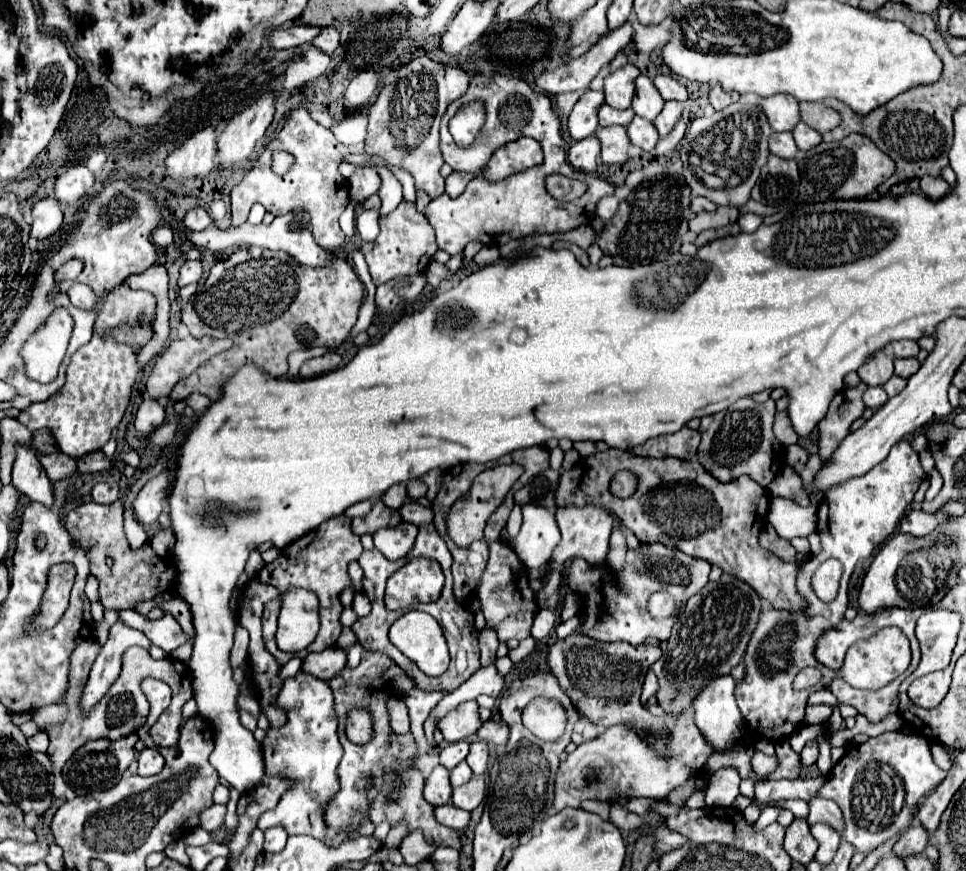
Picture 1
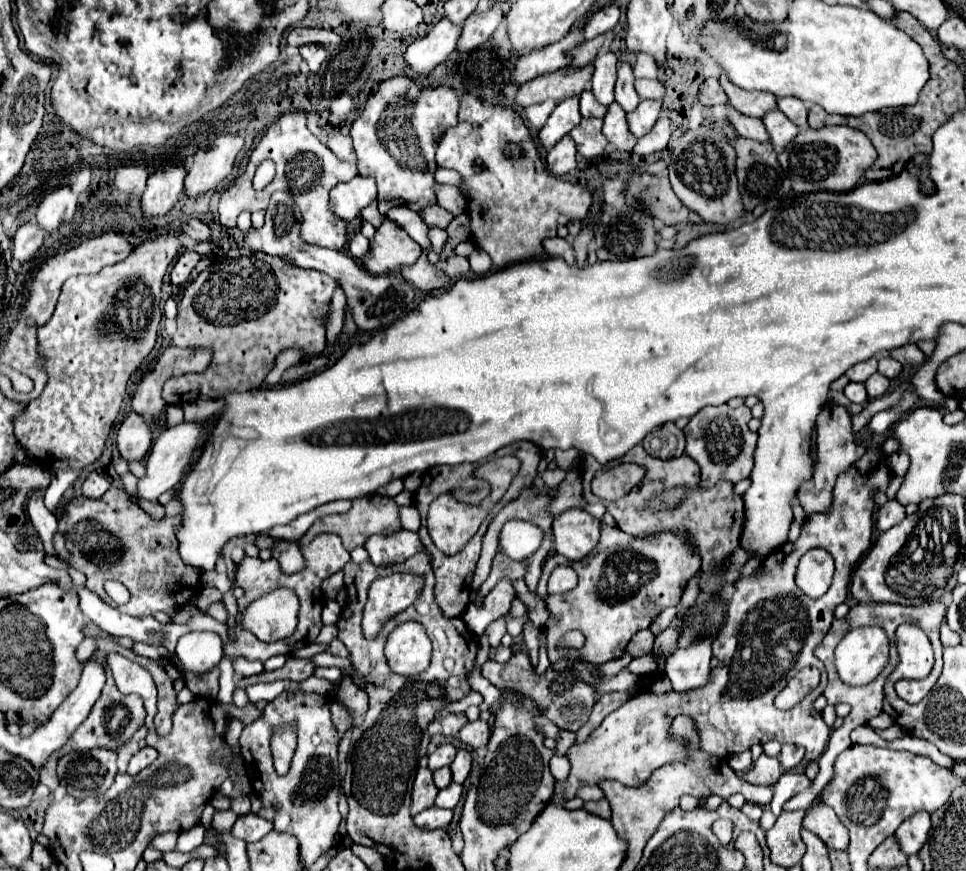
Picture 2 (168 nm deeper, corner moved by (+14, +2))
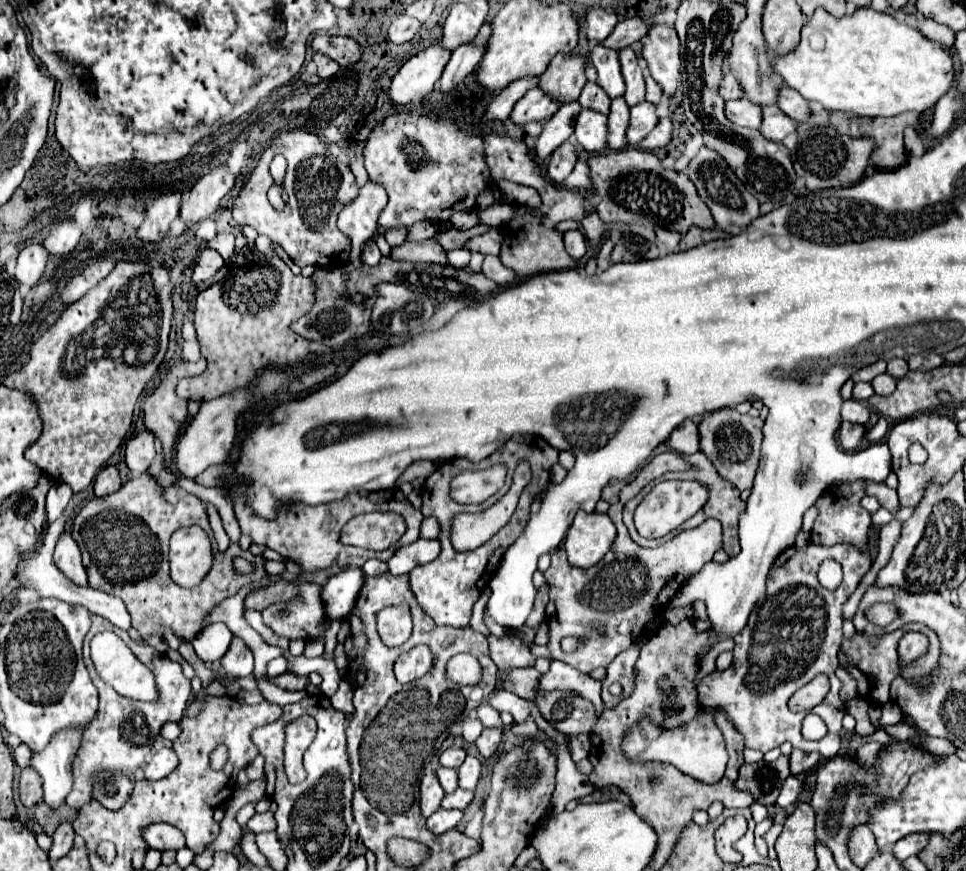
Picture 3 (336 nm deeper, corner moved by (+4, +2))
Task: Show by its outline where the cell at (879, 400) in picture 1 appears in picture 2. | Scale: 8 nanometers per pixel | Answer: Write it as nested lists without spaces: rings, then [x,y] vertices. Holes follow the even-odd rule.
[[[848,383],[848,385],[844,387],[844,395],[846,395],[852,403],[866,403],[866,401],[868,401],[864,383]]]

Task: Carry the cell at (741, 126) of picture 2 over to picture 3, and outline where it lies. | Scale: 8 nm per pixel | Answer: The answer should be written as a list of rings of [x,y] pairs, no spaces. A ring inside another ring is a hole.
[[[736,99],[736,101],[726,101],[726,117],[740,127],[750,127],[750,129],[760,129],[762,125],[762,111],[758,105],[750,103],[748,99]]]

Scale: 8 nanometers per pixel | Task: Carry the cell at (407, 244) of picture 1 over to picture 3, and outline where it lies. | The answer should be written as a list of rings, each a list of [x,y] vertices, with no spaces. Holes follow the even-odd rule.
[[[434,239],[406,241],[398,247],[392,247],[390,257],[398,259],[398,261],[424,261],[424,263],[438,263],[438,265],[448,263],[446,251]]]

